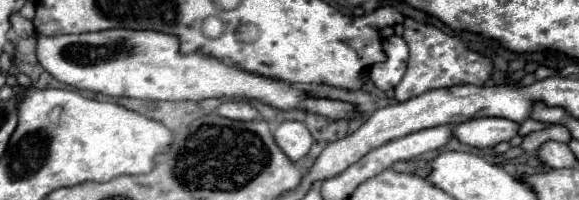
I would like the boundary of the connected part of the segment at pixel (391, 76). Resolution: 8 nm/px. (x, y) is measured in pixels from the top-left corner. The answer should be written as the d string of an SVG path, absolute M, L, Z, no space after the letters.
M393 35L393 37L383 41L383 49L385 49L387 61L385 63L375 63L369 69L369 79L381 91L387 91L387 89L393 89L401 81L401 77L405 75L409 59L409 48L401 37Z

